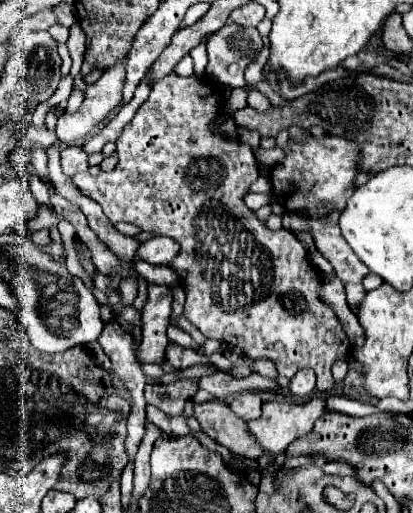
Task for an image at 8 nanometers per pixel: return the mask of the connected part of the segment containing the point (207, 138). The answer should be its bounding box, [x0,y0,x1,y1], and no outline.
[72,73,350,391]

